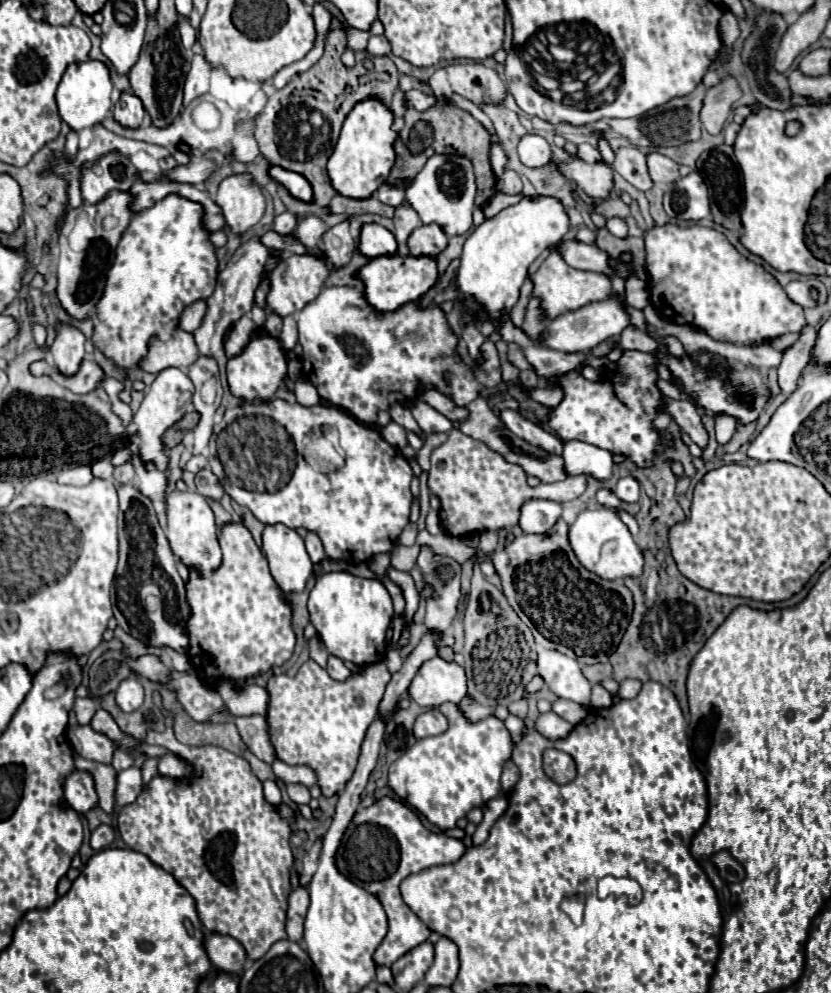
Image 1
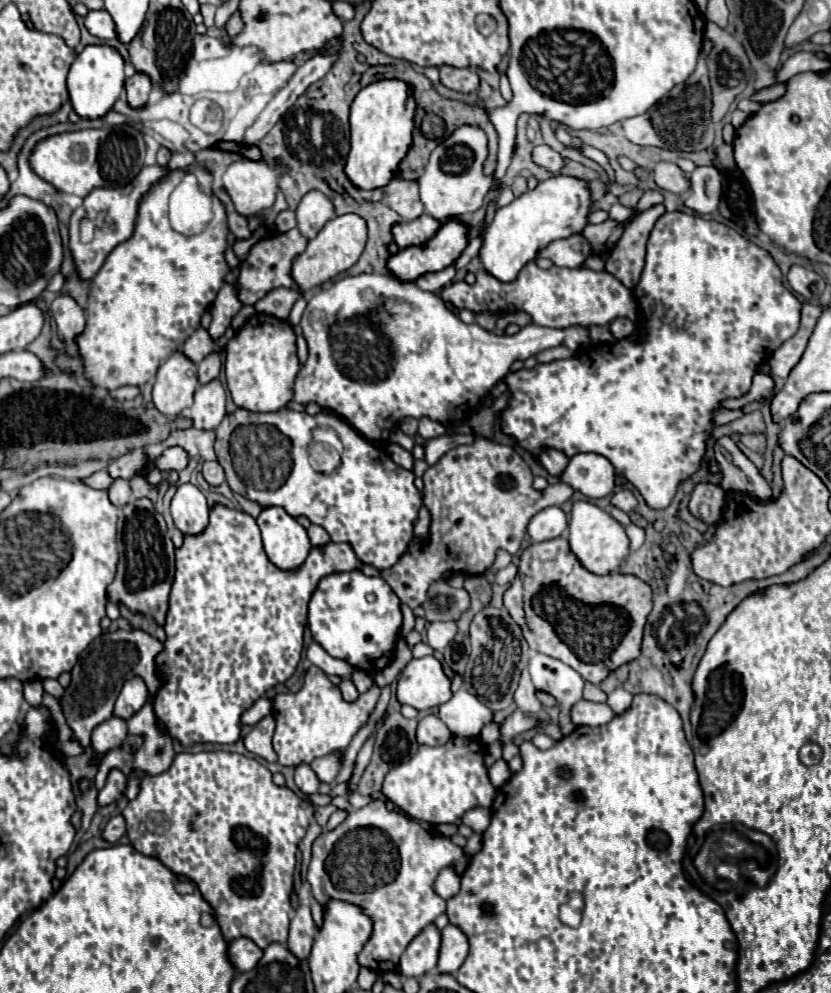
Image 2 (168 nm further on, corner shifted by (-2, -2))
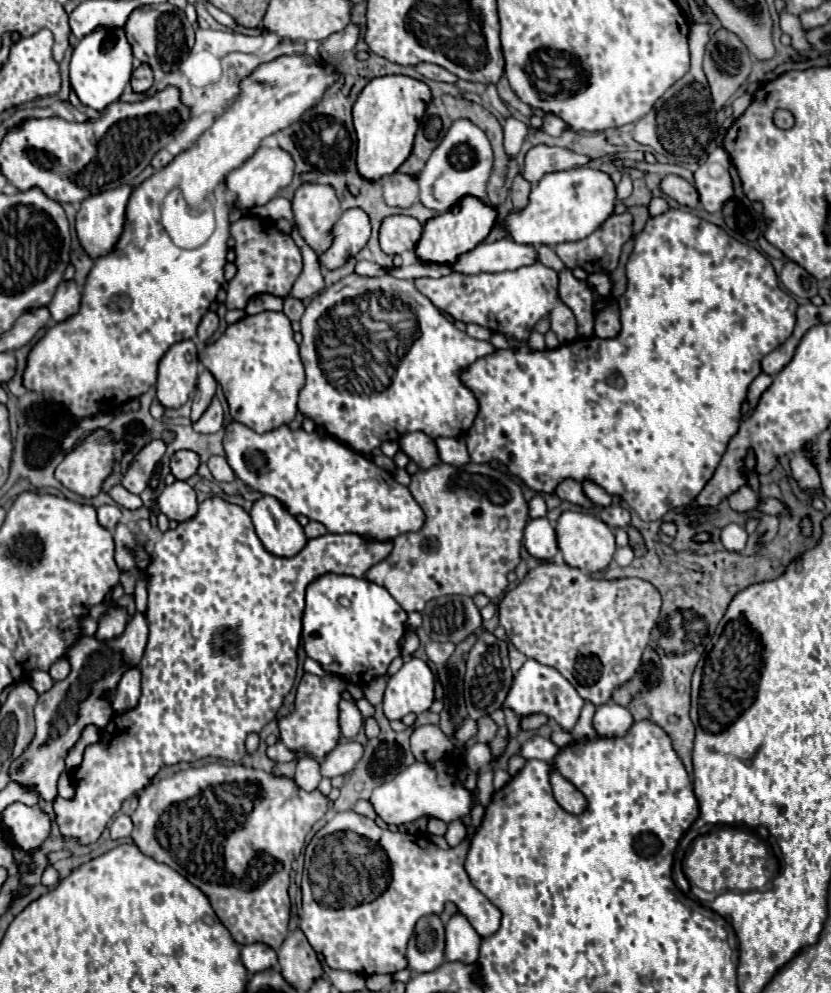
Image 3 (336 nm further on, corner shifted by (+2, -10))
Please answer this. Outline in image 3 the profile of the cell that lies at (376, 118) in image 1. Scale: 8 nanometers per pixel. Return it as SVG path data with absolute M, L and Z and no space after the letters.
M379 76L373 78L363 92L359 94L355 106L353 106L353 124L357 130L357 168L361 176L367 180L379 180L385 174L393 174L411 154L413 148L413 138L419 128L419 122L425 114L427 104L431 102L431 90L423 80L415 80L409 76Z

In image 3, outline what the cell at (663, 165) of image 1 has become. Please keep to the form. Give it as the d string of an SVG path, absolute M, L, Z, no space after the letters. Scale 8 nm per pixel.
M673 174L665 176L663 182L661 182L661 188L669 198L679 202L681 206L687 206L687 208L699 206L699 194L697 194L695 184L681 178L681 176L673 176Z

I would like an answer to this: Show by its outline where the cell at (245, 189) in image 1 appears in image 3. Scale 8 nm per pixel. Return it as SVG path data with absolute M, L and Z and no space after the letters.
M263 146L241 168L235 168L227 176L227 188L237 196L241 206L245 206L245 208L263 206L271 198L275 198L281 188L285 188L291 182L293 168L295 168L295 162L293 162L293 158L287 150L283 150L279 146L275 146L275 148L265 148Z

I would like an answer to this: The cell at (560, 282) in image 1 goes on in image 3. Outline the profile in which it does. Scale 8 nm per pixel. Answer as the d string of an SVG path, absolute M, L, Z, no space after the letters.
M539 260L531 266L521 266L513 272L497 272L497 274L475 274L475 276L465 276L465 274L457 274L451 272L449 276L441 276L441 278L415 278L415 288L425 294L441 312L447 312L449 316L453 316L455 320L461 320L465 324L479 324L491 332L499 332L509 340L517 340L517 342L525 342L535 324L545 316L551 314L553 320L553 330L559 336L561 342L571 342L577 338L577 322L573 318L573 312L561 302L559 294L557 294L557 272L543 266Z

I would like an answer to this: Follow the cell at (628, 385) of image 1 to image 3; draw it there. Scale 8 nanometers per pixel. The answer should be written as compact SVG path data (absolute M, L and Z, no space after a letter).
M669 208L667 212L647 220L645 228L635 236L633 252L625 264L625 274L627 274L627 290L619 298L623 328L613 340L579 336L573 342L565 342L553 350L549 348L531 350L527 344L519 344L519 348L515 346L509 346L505 350L499 348L493 354L477 358L473 364L461 370L459 374L461 384L467 386L479 402L479 412L465 440L469 456L475 464L499 460L509 468L513 476L517 476L527 488L531 488L537 494L543 492L555 494L555 488L565 478L573 478L577 482L591 480L597 486L601 486L607 494L621 496L639 514L641 520L651 522L651 520L661 520L661 516L667 514L669 510L687 506L715 474L715 468L719 466L729 440L739 430L741 404L747 398L749 384L761 374L761 358L767 356L777 346L781 346L793 332L797 302L785 290L779 288L777 274L771 262L761 252L757 252L747 244L737 242L723 228L705 222L699 216L679 208Z

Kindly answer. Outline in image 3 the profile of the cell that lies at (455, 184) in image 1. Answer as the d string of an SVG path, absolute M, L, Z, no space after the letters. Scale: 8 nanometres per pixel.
M457 120L449 128L441 144L429 156L423 172L417 176L421 190L419 200L439 214L447 212L457 200L461 200L461 196L477 196L485 200L487 198L485 188L491 176L491 168L493 168L493 150L485 132L481 132L481 128L471 124L469 120Z

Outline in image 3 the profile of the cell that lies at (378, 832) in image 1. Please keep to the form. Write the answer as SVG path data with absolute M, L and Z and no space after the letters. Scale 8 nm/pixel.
M337 812L309 842L305 852L303 872L303 918L299 928L307 936L315 952L325 956L333 970L349 970L361 976L395 974L407 968L407 942L421 916L441 914L445 902L457 904L459 912L469 918L479 936L487 938L497 932L501 912L493 906L469 880L463 864L469 850L469 840L455 848L443 850L422 834L412 835L379 828L373 820L357 812Z

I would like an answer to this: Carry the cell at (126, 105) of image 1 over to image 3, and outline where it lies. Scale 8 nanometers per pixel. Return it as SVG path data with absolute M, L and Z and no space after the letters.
M139 64L133 70L133 78L131 78L131 86L135 92L147 92L153 84L153 70L149 68L149 64Z

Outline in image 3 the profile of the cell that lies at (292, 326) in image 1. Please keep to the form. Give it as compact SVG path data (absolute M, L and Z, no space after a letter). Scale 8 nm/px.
M289 296L289 298L283 300L283 312L285 312L285 316L289 320L299 320L303 316L303 308L305 308L303 302L297 300L297 298L293 298L293 296Z

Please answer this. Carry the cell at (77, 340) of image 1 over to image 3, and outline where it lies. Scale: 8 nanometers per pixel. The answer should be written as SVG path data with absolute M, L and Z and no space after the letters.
M63 280L47 308L53 316L53 320L61 322L61 320L67 320L69 316L77 314L79 302L81 302L81 290L79 290L77 282L75 280Z

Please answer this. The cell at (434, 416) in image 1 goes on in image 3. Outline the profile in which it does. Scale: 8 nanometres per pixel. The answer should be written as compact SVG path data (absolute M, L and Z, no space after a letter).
M411 432L399 438L399 448L405 452L421 470L429 470L441 464L435 440L425 436L423 432Z

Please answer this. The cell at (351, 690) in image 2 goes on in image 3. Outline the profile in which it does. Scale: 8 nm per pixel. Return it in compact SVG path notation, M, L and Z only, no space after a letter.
M341 700L341 702L339 702L339 710L341 710L341 716L339 716L341 736L345 736L345 738L355 738L357 732L361 730L361 726L363 726L363 716L361 716L361 712L357 710L357 706L355 706L353 702L347 702L347 700Z

